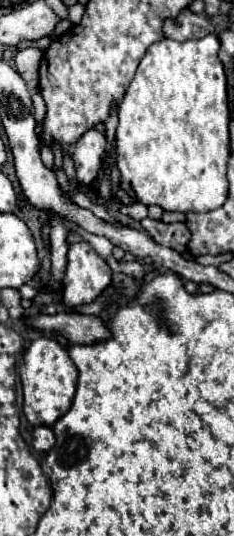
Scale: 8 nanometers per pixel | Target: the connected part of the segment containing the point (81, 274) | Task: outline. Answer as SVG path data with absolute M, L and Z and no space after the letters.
M78 231L68 233L68 265L62 279L62 301L70 307L92 303L108 285L112 271Z

